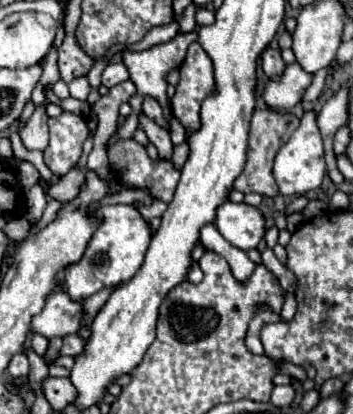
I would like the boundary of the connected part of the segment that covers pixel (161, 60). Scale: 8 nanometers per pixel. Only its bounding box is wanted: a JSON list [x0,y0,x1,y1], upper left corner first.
[124,32,196,122]

